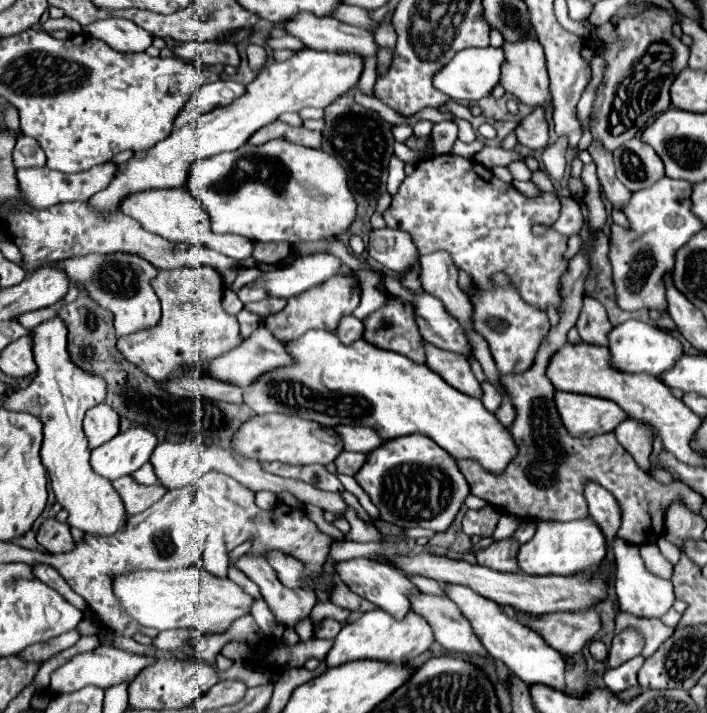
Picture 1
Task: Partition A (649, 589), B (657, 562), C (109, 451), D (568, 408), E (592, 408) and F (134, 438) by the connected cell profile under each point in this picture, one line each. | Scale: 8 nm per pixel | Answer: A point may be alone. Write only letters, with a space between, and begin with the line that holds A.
A
B
C F
D E

